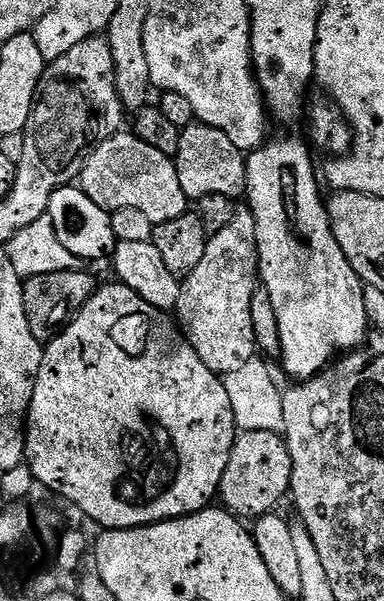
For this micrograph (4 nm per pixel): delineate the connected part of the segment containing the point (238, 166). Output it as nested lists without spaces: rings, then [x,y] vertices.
[[[193,123],[180,131],[180,142],[175,155],[176,170],[178,171],[178,183],[182,183],[182,191],[188,196],[189,202],[198,203],[206,195],[226,195],[233,199],[245,196],[248,188],[246,179],[246,167],[248,162],[245,154],[218,127],[210,127],[203,123]]]

